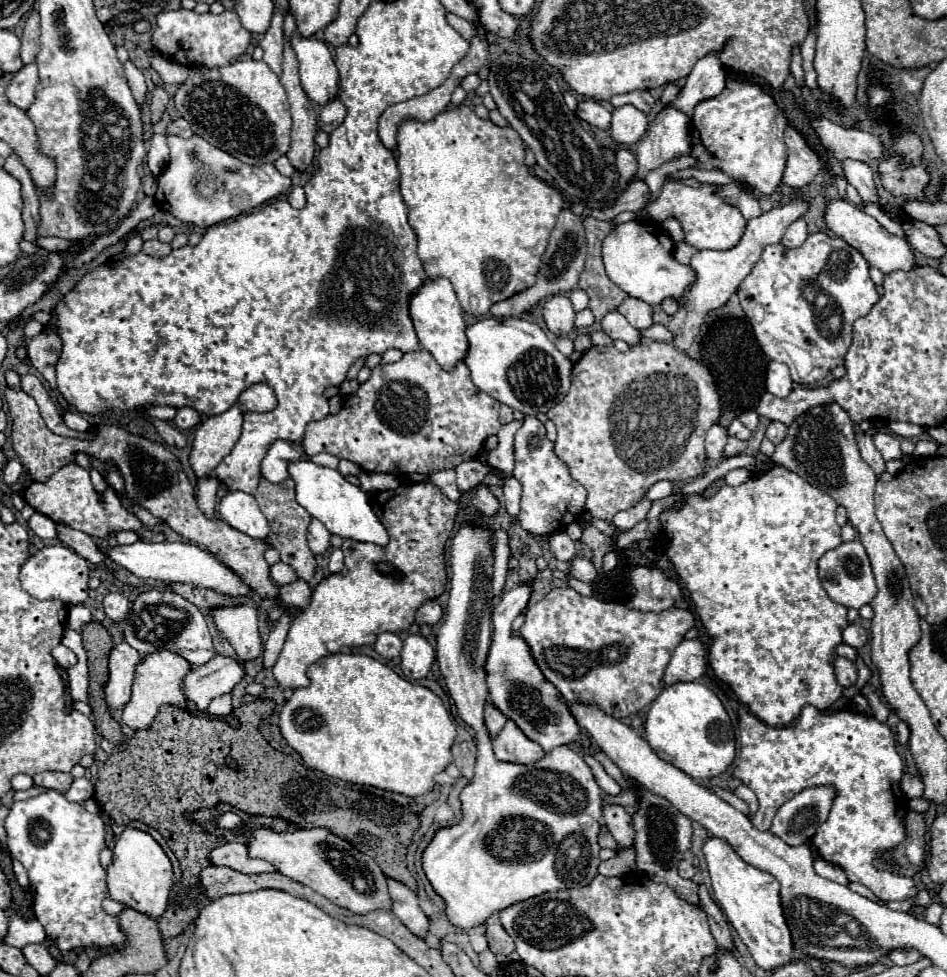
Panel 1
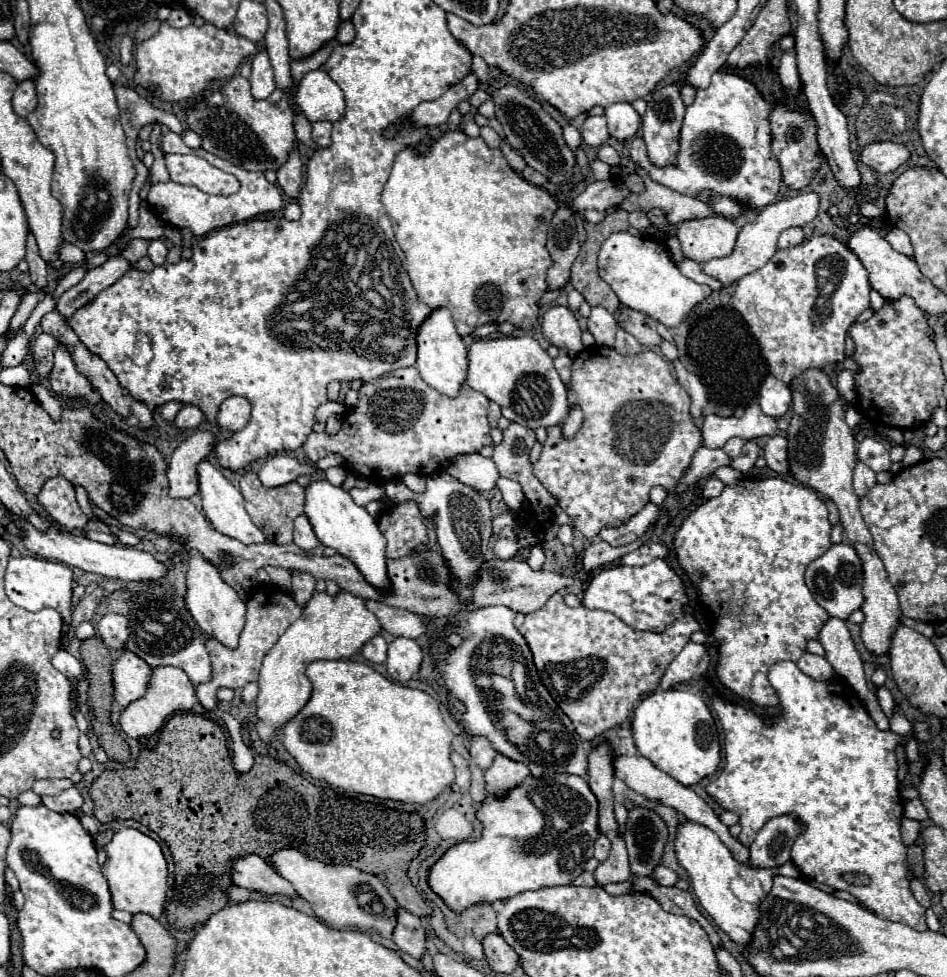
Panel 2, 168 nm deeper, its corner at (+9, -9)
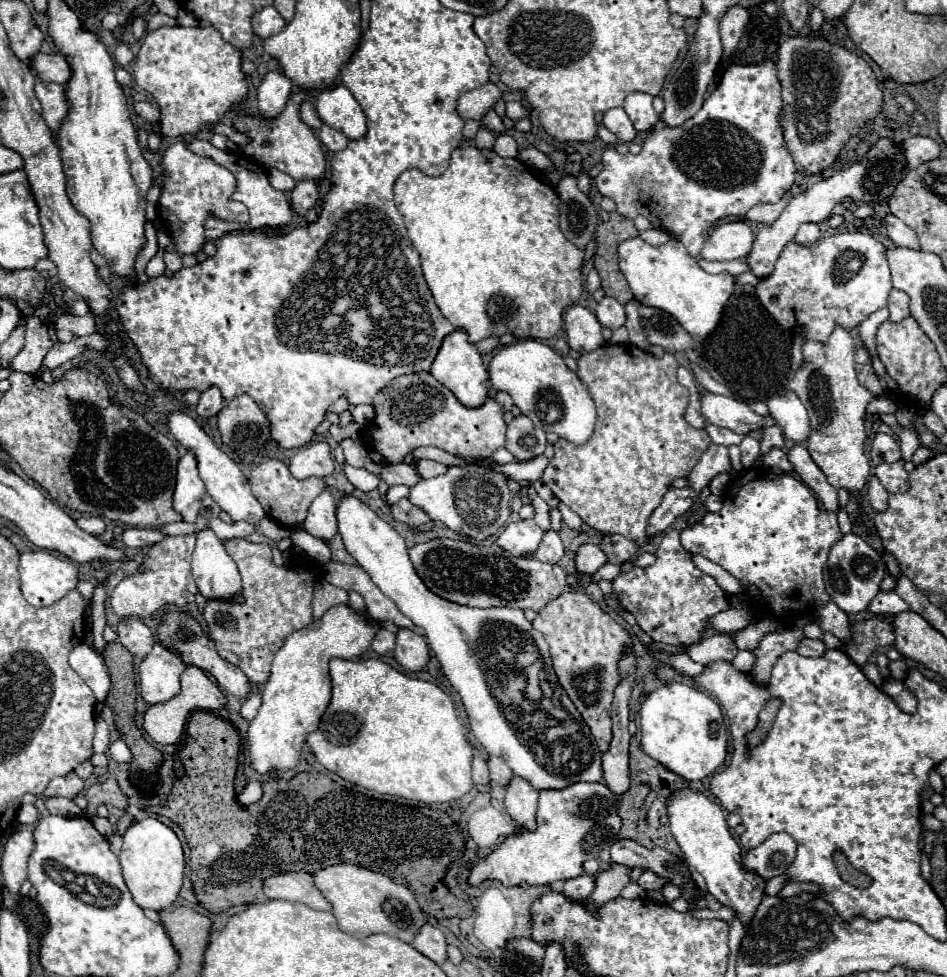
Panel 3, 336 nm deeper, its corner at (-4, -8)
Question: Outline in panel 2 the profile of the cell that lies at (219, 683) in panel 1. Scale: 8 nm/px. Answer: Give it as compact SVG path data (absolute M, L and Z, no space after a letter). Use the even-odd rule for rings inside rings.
M261 585L253 597L247 601L247 621L245 621L245 629L239 637L239 647L233 649L225 649L225 645L221 645L217 639L207 639L207 651L211 655L211 679L197 685L195 687L195 695L201 703L201 707L205 711L217 711L217 691L221 687L227 689L241 689L245 683L249 681L257 681L259 677L259 669L261 669L261 661L265 657L265 653L277 643L277 639L281 637L281 633L285 633L285 629L301 615L301 607L297 605L293 597L289 593L283 593L277 587L271 585Z

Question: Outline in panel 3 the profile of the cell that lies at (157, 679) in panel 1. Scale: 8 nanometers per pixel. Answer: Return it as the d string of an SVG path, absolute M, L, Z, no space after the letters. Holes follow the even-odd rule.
M188 666L182 674L182 692L176 698L164 702L164 704L150 706L144 714L144 728L150 734L150 738L158 744L178 744L184 736L186 722L188 722L188 718L194 710L212 712L212 710L220 710L224 706L226 706L226 696L220 690L220 686L216 682L212 682L202 668Z

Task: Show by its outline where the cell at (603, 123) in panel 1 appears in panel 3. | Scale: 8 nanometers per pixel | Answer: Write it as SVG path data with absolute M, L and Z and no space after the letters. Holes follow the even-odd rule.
M612 108L612 110L608 110L608 112L604 114L602 122L604 122L604 126L606 126L612 134L618 136L620 142L626 142L626 144L628 144L628 142L632 142L632 140L636 138L636 134L638 134L638 132L634 130L628 114L624 112L624 108Z

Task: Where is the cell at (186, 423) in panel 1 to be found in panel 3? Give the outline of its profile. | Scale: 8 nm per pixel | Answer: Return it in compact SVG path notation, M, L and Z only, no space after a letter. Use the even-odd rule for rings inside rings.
M210 386L206 392L202 392L196 410L202 418L210 418L210 416L216 416L222 410L222 406L224 406L224 398L220 390L216 386Z

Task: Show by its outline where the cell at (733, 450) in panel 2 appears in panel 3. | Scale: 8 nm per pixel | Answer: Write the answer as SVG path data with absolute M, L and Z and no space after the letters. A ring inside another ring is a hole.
M746 436L740 444L740 452L742 452L742 466L750 468L760 458L760 442L752 436Z

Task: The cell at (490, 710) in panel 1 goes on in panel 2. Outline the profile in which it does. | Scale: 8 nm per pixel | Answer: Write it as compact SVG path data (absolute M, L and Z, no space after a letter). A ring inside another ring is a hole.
M471 735L469 753L481 769L487 769L495 757L495 749L493 749L491 741L487 737L481 737L481 735Z

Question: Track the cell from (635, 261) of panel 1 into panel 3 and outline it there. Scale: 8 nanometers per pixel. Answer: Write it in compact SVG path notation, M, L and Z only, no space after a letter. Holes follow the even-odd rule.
M632 238L620 244L618 258L622 274L626 276L638 302L670 312L692 336L708 338L716 330L722 318L722 310L734 290L732 274L704 272L696 258L692 258L684 244L678 240L668 240L666 244L654 248L642 238Z

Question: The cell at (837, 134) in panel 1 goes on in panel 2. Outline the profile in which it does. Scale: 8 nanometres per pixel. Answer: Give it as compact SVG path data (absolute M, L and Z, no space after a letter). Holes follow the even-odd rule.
M871 143L859 147L857 157L863 165L875 169L877 173L889 173L909 161L909 151L899 143Z

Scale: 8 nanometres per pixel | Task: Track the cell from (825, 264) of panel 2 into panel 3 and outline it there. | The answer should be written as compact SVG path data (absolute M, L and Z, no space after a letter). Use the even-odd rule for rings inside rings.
M862 232L834 234L814 242L812 246L790 242L784 246L780 258L776 260L774 272L756 286L756 296L782 328L794 330L794 334L802 334L810 340L826 340L826 336L830 336L834 330L834 324L842 324L842 328L852 330L872 312L886 306L888 294L892 290L886 250L888 248L880 240Z

